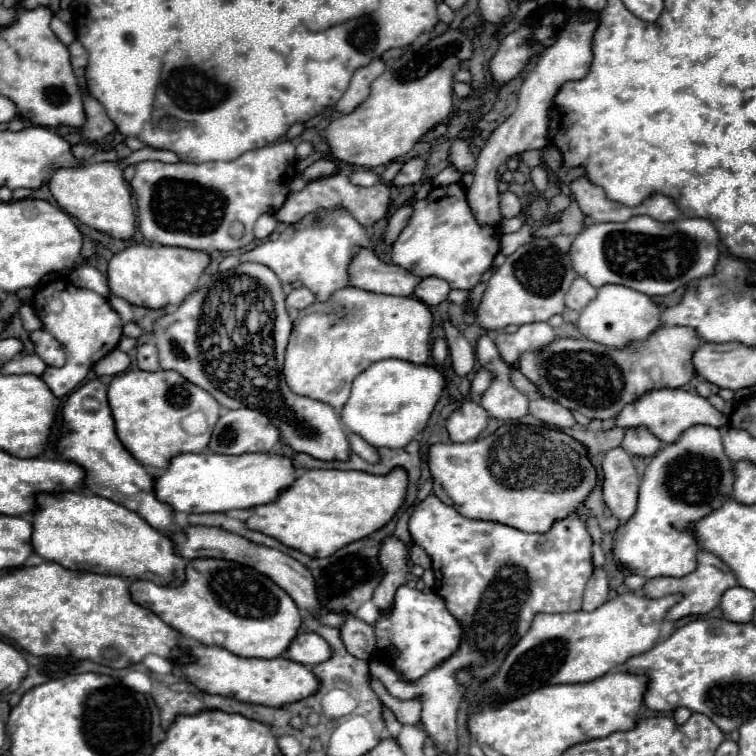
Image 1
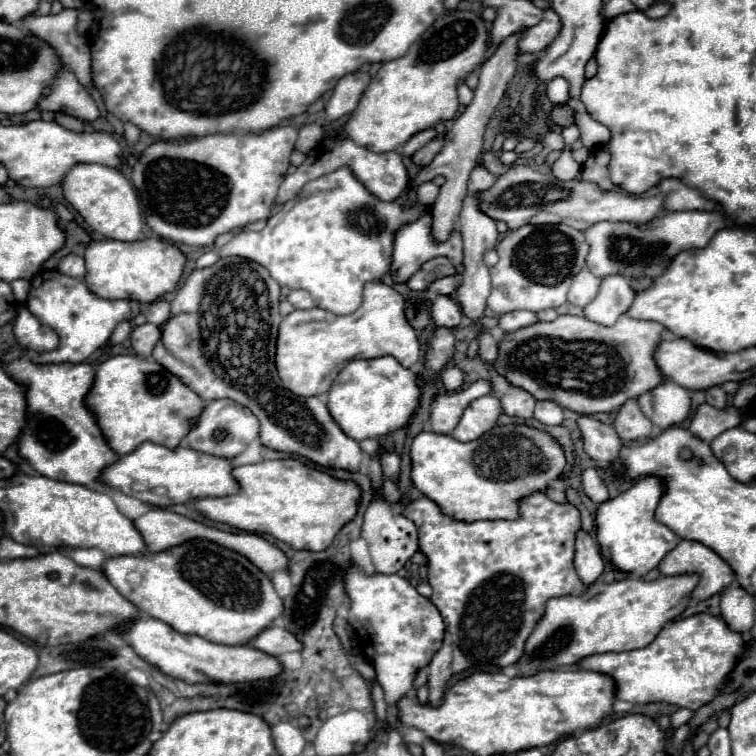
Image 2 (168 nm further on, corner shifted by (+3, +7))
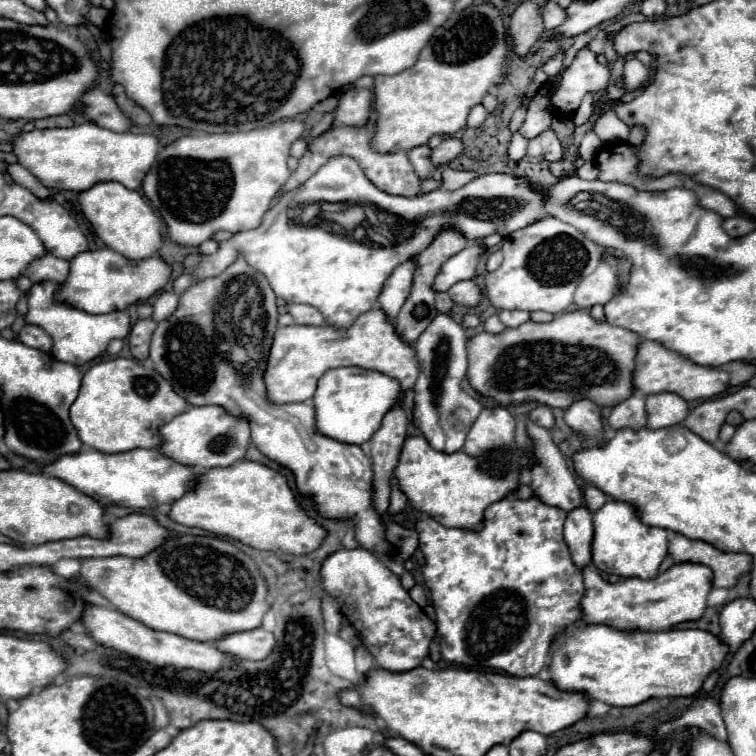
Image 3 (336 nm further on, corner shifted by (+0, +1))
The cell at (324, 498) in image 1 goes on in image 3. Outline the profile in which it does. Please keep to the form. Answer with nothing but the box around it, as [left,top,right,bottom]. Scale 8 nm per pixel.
[170,462,324,554]

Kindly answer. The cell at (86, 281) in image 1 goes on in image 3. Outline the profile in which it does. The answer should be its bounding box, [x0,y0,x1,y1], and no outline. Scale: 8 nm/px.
[24,254,70,284]

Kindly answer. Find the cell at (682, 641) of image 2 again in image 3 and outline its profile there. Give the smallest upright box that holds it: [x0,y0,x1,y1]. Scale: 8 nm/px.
[552,624,728,706]

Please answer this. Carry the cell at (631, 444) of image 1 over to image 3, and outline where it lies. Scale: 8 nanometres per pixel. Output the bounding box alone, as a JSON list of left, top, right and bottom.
[608,392,646,430]

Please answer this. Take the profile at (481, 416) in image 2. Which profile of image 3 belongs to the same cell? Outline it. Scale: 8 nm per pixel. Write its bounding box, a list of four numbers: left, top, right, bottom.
[462,406,514,456]

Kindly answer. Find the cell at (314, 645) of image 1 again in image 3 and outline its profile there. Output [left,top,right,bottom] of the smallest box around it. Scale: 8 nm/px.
[214,628,276,660]

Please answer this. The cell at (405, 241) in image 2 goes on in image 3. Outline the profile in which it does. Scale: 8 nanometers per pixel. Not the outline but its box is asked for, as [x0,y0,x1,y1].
[378,260,416,320]

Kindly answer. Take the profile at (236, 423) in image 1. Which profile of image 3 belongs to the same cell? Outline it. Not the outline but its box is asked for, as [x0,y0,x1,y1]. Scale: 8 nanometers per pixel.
[160,406,250,470]

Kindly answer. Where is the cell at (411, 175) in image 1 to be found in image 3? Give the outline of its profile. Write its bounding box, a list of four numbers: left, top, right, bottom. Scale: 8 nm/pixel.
[430,138,464,166]

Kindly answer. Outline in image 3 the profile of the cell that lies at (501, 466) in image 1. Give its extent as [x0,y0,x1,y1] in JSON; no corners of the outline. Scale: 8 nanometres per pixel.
[394,436,532,530]

